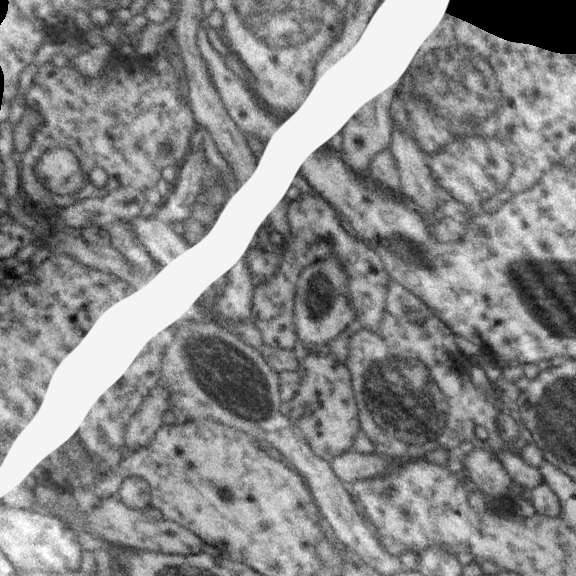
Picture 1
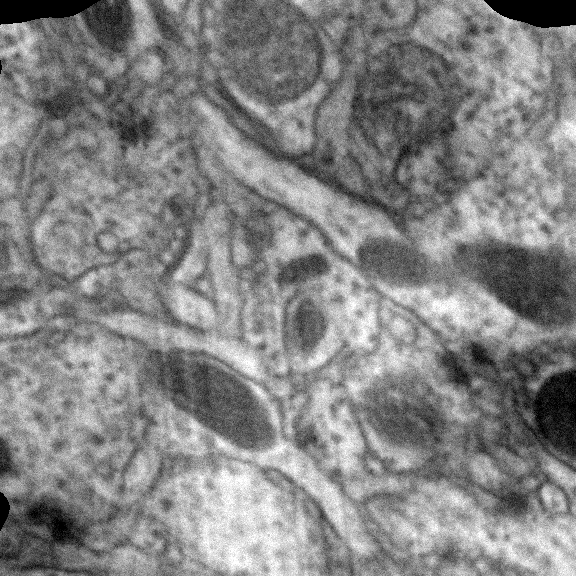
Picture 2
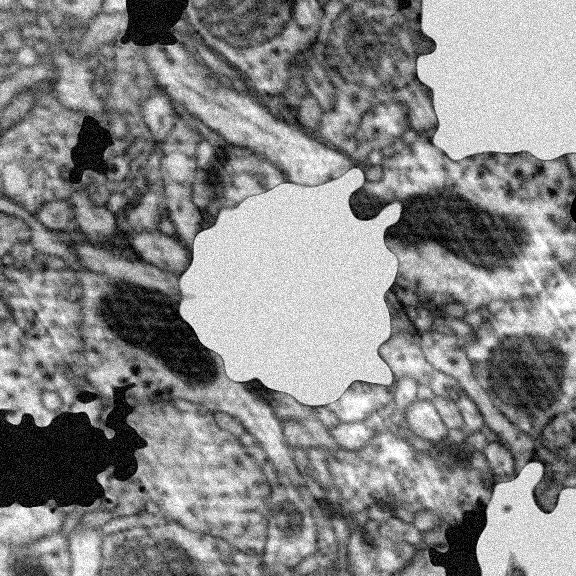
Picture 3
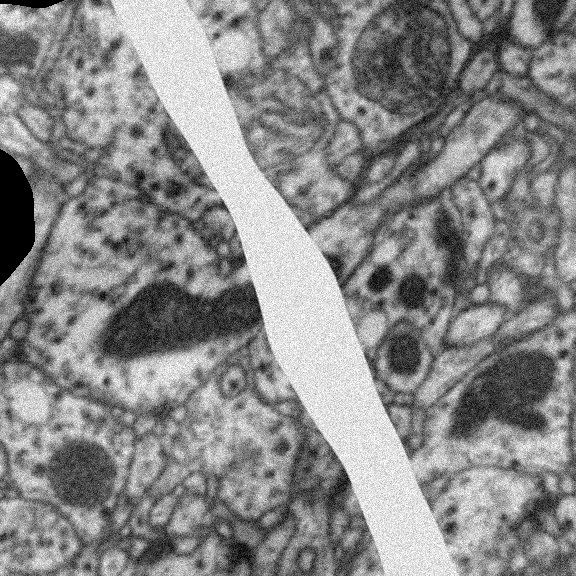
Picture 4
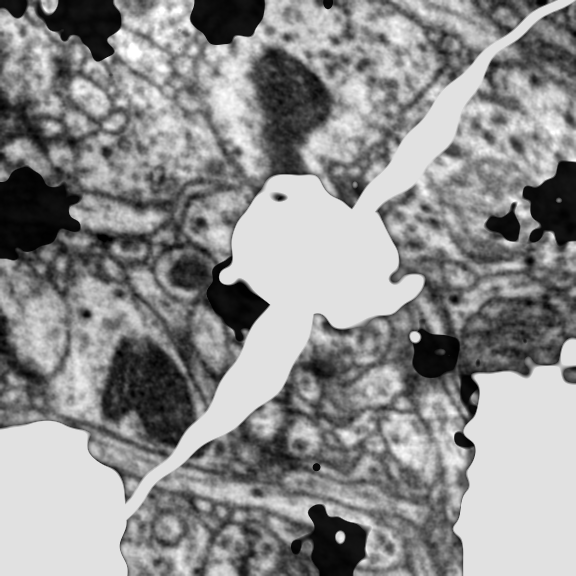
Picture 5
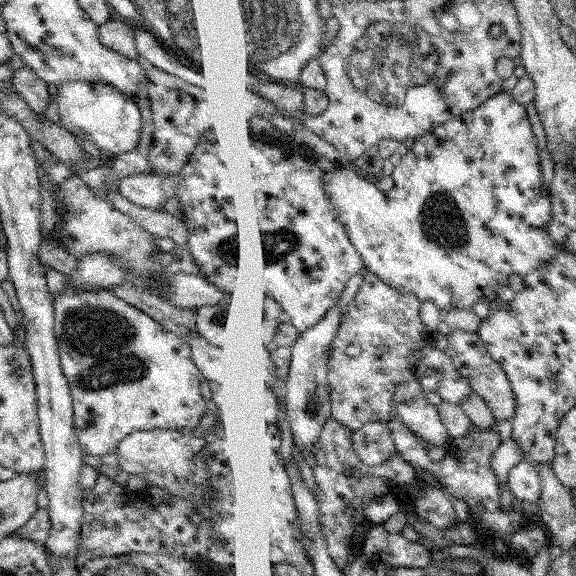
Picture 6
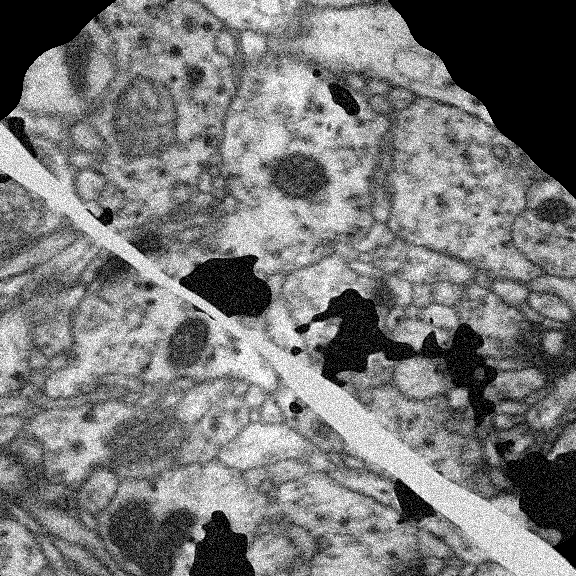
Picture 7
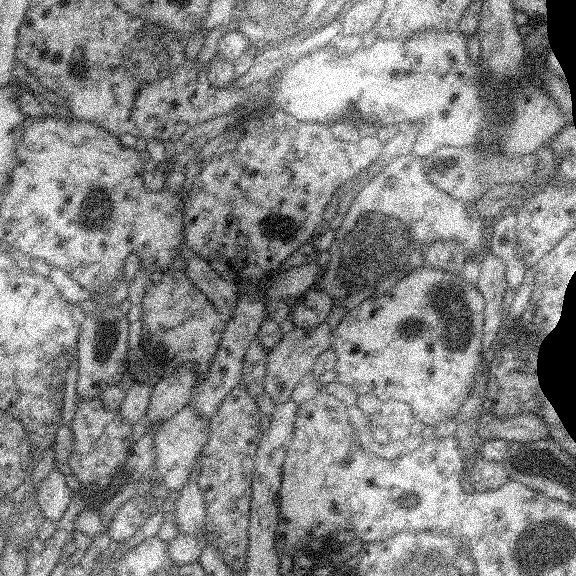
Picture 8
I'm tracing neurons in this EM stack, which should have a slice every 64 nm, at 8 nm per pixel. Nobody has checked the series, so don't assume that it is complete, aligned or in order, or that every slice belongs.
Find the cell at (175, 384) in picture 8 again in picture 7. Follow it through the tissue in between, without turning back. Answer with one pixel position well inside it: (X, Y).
(414, 336)

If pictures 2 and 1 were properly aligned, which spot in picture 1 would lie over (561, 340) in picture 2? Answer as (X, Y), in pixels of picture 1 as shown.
(570, 346)

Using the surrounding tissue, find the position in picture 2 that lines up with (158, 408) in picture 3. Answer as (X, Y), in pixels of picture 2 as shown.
(210, 470)

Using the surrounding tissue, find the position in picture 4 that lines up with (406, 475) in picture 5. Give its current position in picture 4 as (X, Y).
(544, 161)

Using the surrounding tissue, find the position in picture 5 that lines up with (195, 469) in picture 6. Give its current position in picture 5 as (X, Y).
(28, 285)

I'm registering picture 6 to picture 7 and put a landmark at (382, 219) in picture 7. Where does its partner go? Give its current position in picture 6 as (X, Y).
(476, 305)

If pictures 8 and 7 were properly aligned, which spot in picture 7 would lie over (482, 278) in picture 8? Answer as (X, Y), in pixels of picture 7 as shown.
(94, 546)

